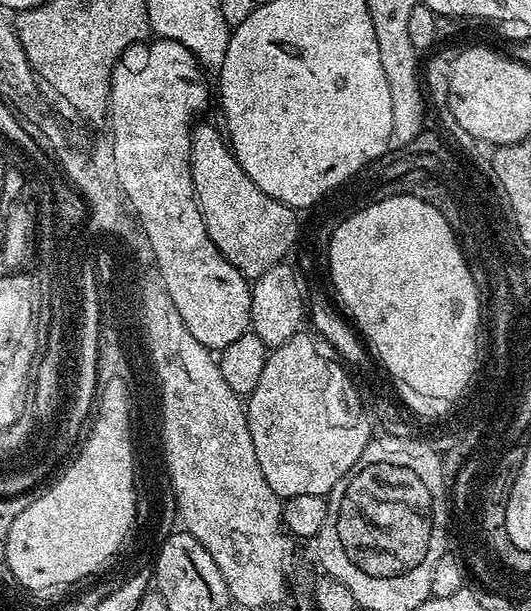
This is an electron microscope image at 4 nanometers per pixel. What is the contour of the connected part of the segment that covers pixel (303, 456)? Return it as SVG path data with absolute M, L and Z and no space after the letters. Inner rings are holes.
M309 333L290 336L286 344L275 347L269 353L258 388L254 388L246 398L248 427L254 440L254 452L258 452L258 464L262 464L262 476L266 476L266 484L274 488L281 500L290 496L331 494L334 484L342 480L344 470L359 459L366 442L370 440L370 424L361 418L356 394L352 390L353 379L347 374L348 370L325 349L315 333Z

